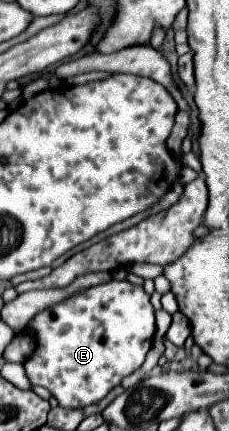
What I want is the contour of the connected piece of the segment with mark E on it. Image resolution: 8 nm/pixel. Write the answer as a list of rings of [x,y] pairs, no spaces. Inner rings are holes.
[[[116,281],[90,287],[50,309],[38,313],[28,331],[36,337],[36,349],[28,363],[24,363],[26,375],[32,385],[46,387],[60,403],[60,407],[78,409],[104,399],[116,385],[122,383],[124,377],[138,371],[146,359],[146,353],[152,347],[152,337],[156,331],[154,323],[154,307],[150,303],[150,295],[140,287],[128,281]]]

